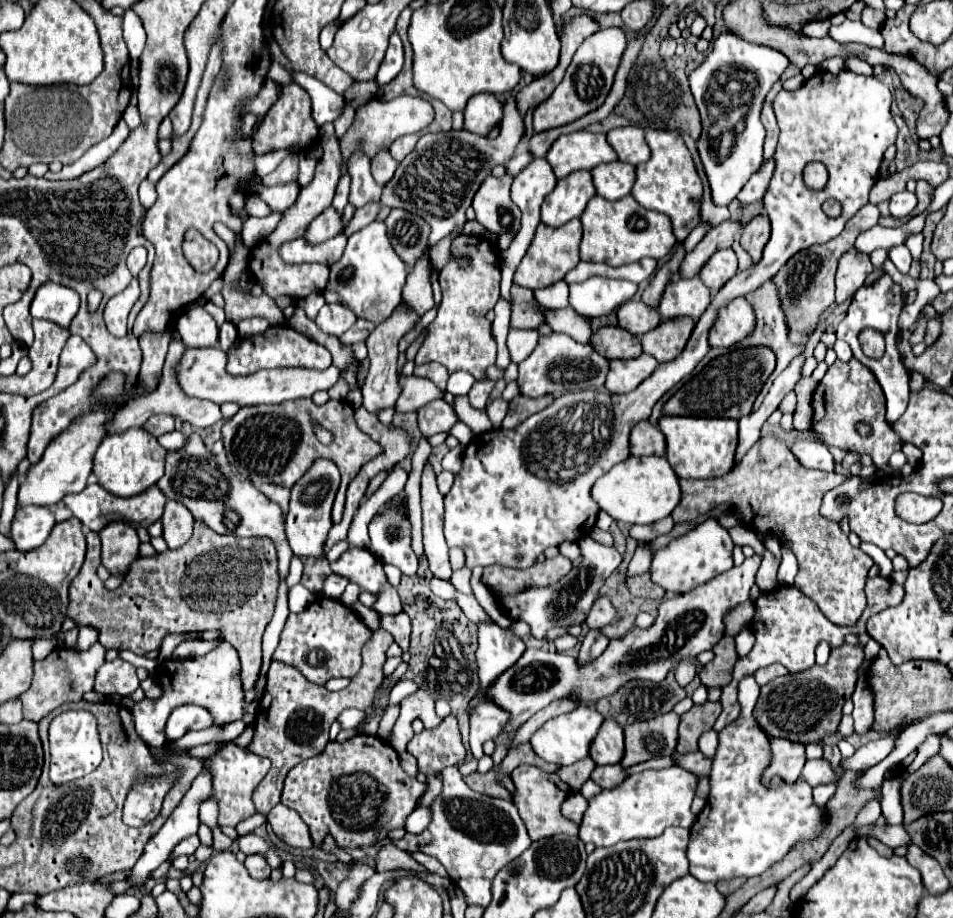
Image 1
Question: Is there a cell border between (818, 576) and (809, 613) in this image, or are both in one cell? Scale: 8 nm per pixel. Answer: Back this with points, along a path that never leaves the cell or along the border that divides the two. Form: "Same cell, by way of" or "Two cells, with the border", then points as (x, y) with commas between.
Two cells, with the border (794, 585), (805, 596), (813, 600), (819, 607), (819, 610), (833, 624), (854, 627)

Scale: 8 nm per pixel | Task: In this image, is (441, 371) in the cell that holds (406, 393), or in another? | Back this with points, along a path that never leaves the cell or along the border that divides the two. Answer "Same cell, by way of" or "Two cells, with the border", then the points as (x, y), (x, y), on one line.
Two cells, with the border (414, 373), (415, 376), (428, 378), (439, 390), (444, 391)

